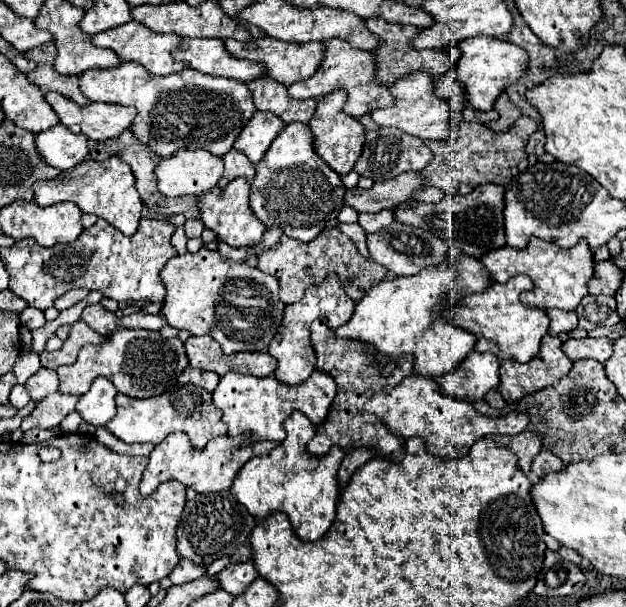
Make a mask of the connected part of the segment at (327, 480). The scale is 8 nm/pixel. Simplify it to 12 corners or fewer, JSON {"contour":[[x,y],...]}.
{"contour":[[314,425],[252,457],[230,493],[256,519],[284,513],[302,541],[322,539],[338,503],[342,449],[310,459]]}

